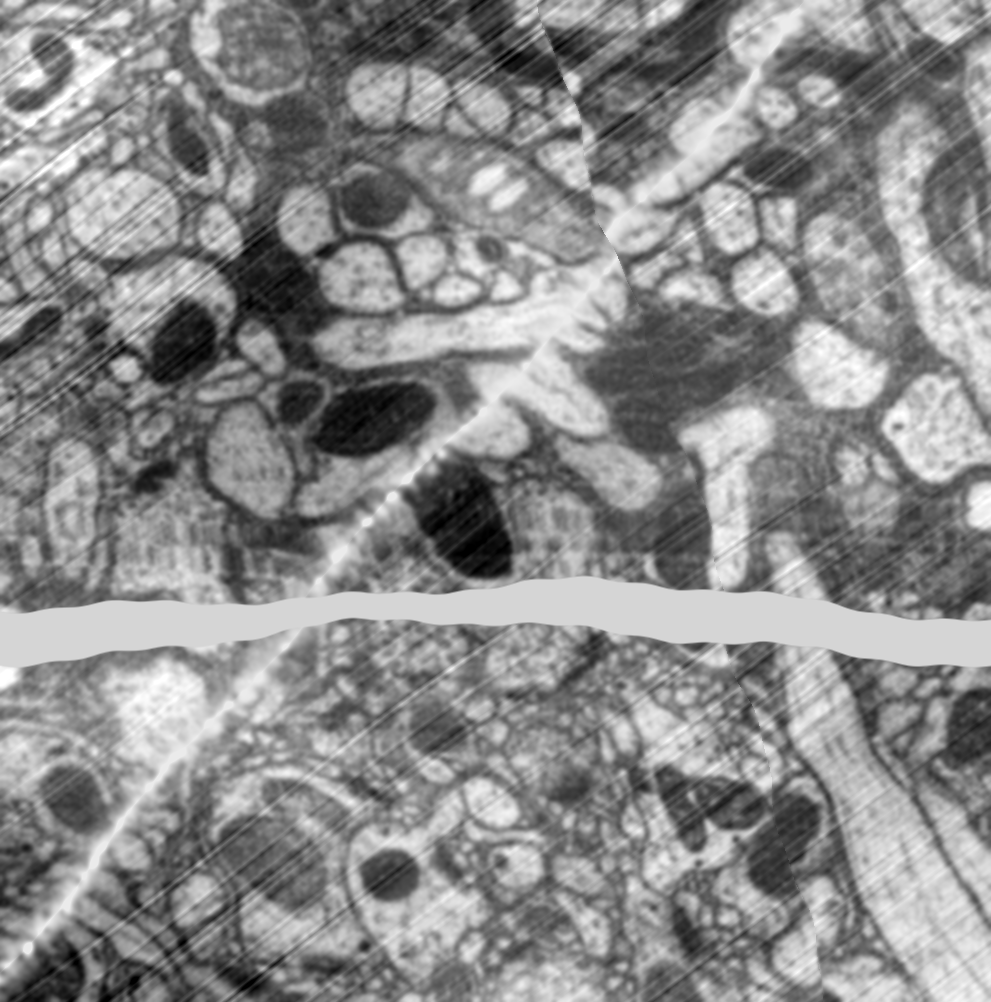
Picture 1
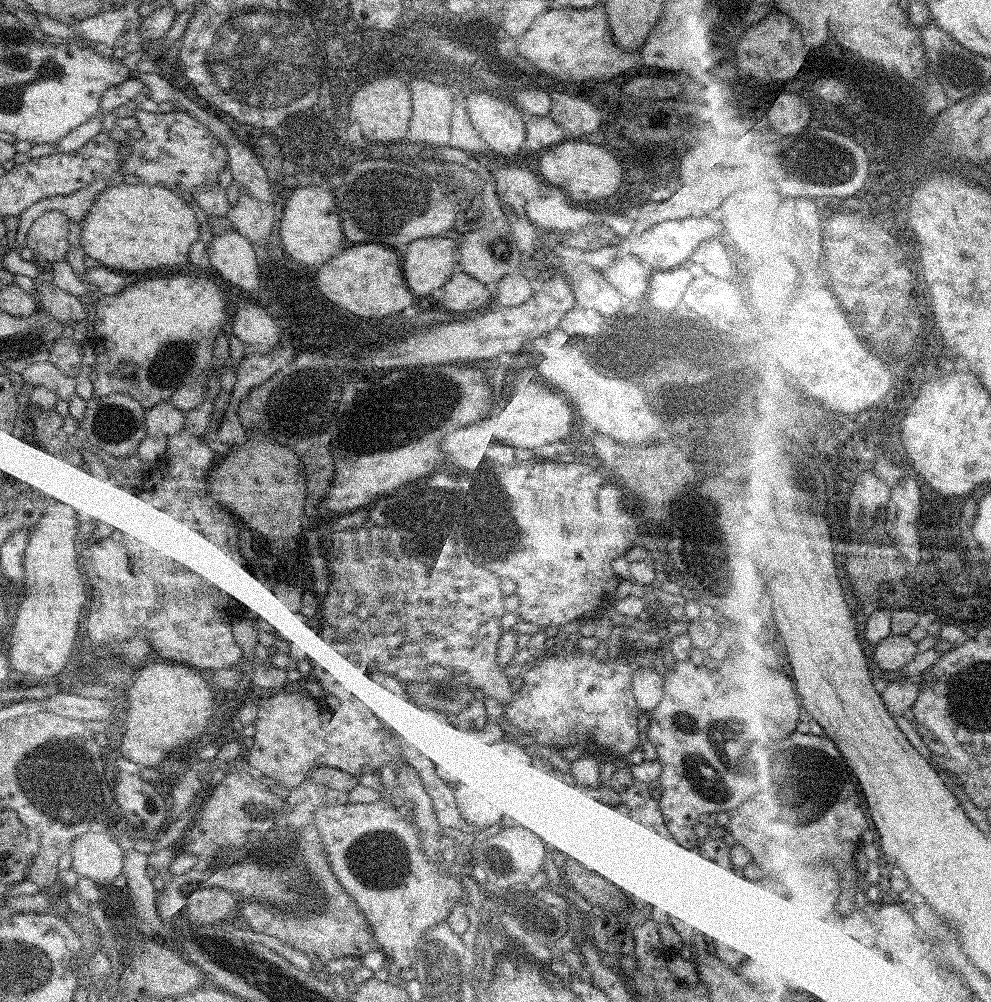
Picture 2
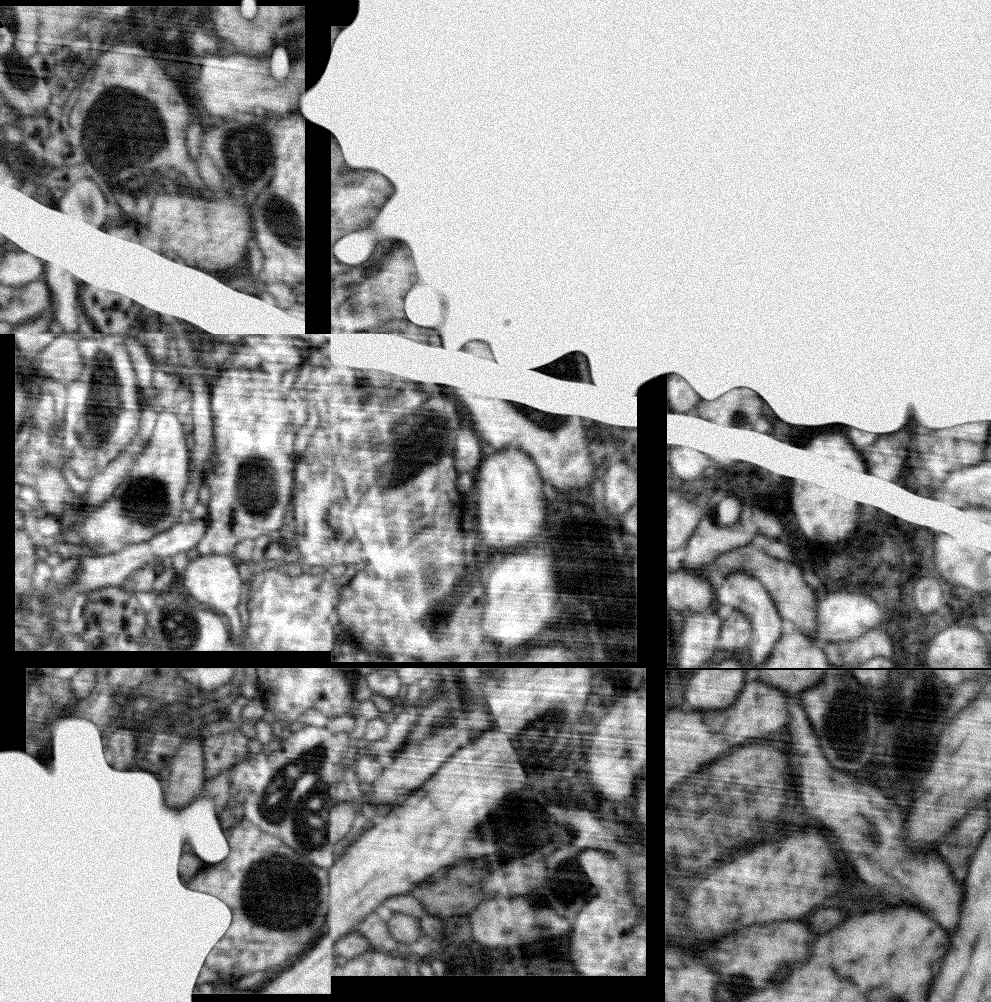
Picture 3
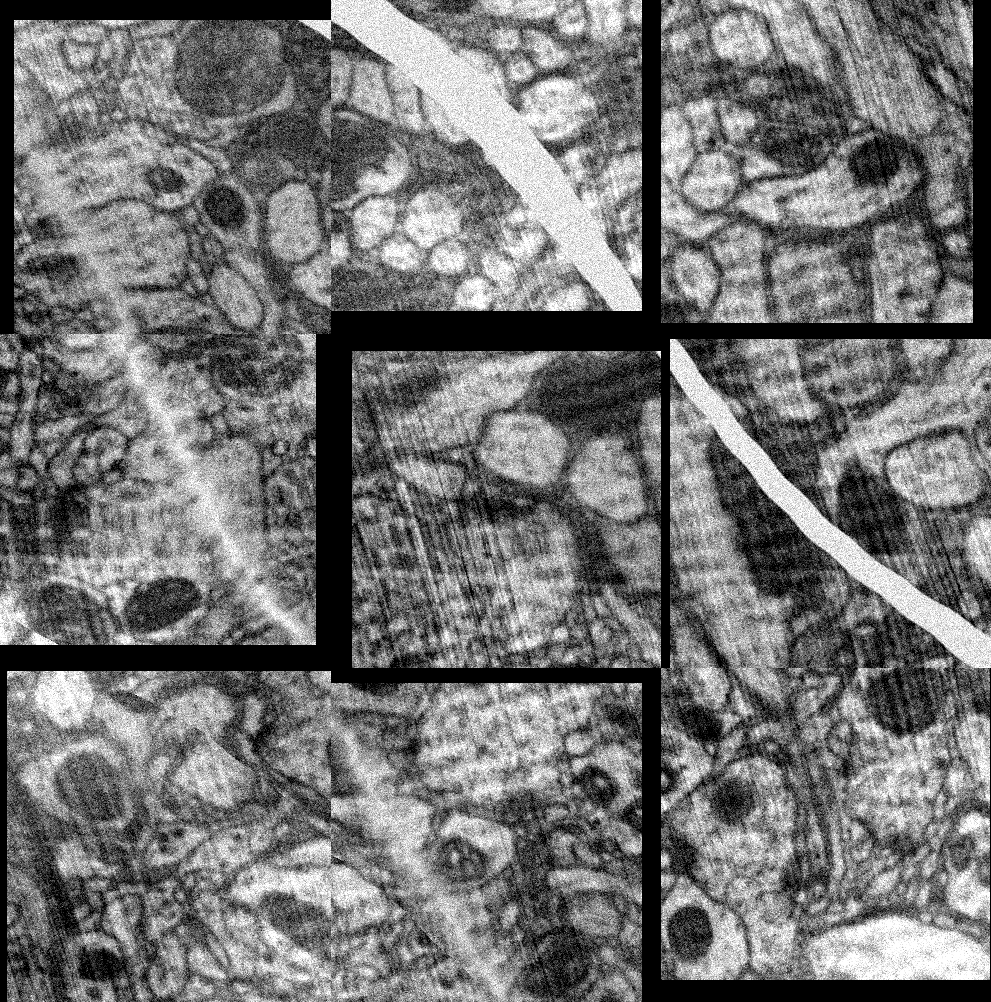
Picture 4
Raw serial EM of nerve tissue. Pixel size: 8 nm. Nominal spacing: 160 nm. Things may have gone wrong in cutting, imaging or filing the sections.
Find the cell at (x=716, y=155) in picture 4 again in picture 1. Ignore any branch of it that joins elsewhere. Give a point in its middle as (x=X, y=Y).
(x=728, y=214)

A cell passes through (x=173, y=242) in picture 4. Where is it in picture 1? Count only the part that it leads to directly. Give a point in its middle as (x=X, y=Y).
(x=121, y=214)

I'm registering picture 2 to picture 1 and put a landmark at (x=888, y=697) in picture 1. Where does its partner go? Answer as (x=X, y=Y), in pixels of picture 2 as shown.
(x=899, y=666)

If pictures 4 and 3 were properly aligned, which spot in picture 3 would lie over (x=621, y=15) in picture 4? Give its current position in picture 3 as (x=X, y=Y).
(x=925, y=540)

